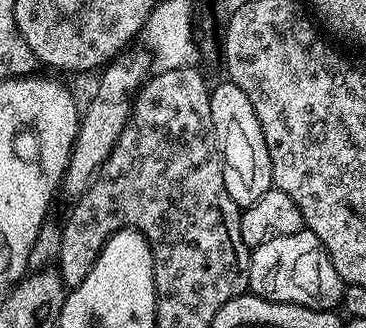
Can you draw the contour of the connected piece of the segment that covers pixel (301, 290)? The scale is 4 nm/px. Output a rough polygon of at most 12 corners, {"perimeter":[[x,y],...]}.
{"perimeter":[[310,230],[252,247],[249,290],[333,310],[346,283]]}

